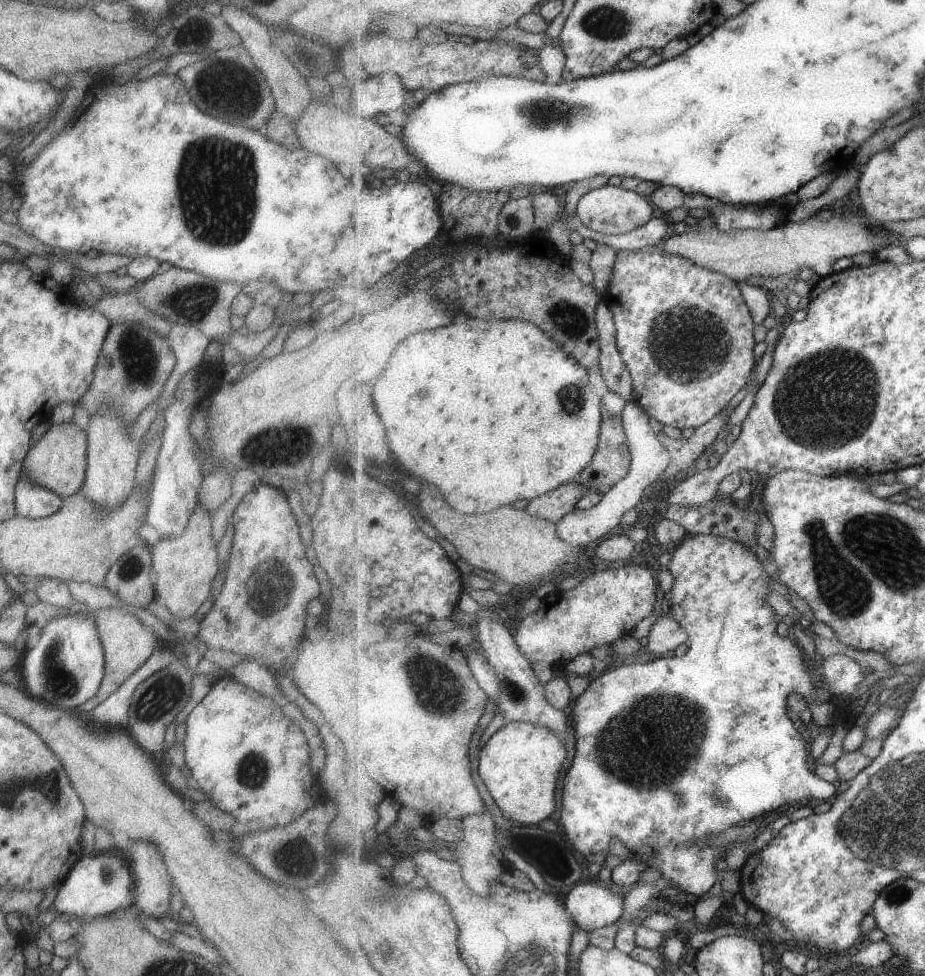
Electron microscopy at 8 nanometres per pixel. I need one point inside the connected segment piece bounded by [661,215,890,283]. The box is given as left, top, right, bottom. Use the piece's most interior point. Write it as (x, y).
(792, 247)

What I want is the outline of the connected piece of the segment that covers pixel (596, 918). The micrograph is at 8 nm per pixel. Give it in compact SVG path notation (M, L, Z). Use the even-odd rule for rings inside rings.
M580 881L564 902L577 924L590 932L618 923L625 913L625 899L598 882Z

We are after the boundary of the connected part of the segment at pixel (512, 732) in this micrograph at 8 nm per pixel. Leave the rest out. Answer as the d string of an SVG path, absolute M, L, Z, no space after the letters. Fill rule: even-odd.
M522 721L505 723L492 736L480 756L480 775L503 814L512 823L539 826L556 812L558 778L566 764L568 750L564 738L555 730Z

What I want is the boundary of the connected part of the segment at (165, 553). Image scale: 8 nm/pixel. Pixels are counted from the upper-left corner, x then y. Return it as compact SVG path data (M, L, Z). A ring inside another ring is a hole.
M199 504L199 508L190 515L182 534L160 539L156 548L152 548L156 599L181 619L194 617L200 605L209 597L212 580L218 572L219 560L211 532L212 519L212 514Z

